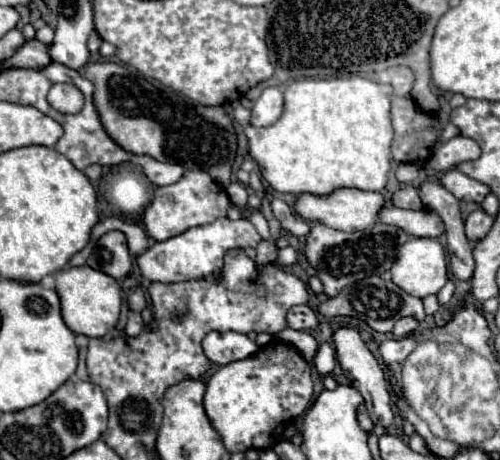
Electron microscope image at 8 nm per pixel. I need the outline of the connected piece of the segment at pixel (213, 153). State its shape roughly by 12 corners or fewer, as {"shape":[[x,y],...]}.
{"shape":[[137,69],[79,73],[125,151],[229,185],[237,133],[223,105],[195,105]]}

